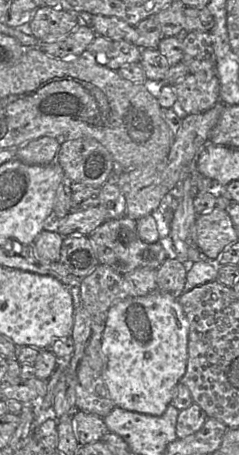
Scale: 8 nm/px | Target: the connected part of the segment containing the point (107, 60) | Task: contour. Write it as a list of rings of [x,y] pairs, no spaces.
[[[96,36],[83,52],[83,56],[92,56],[100,65],[117,70],[124,65],[139,63],[142,49],[124,41]]]

